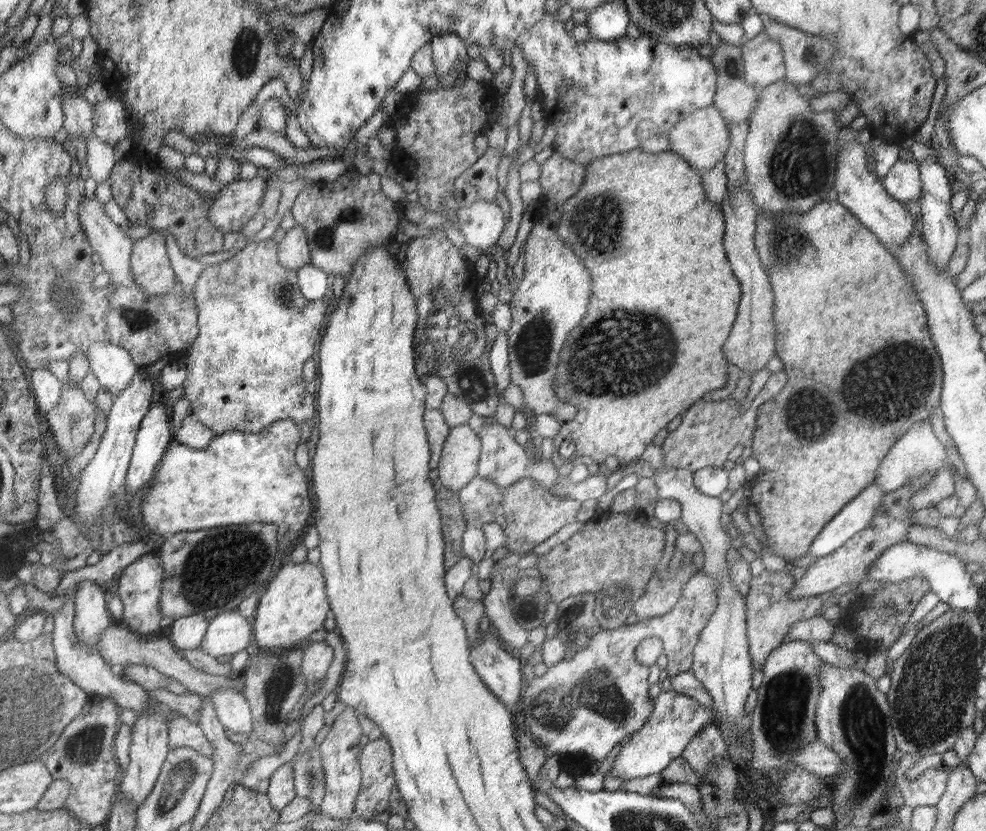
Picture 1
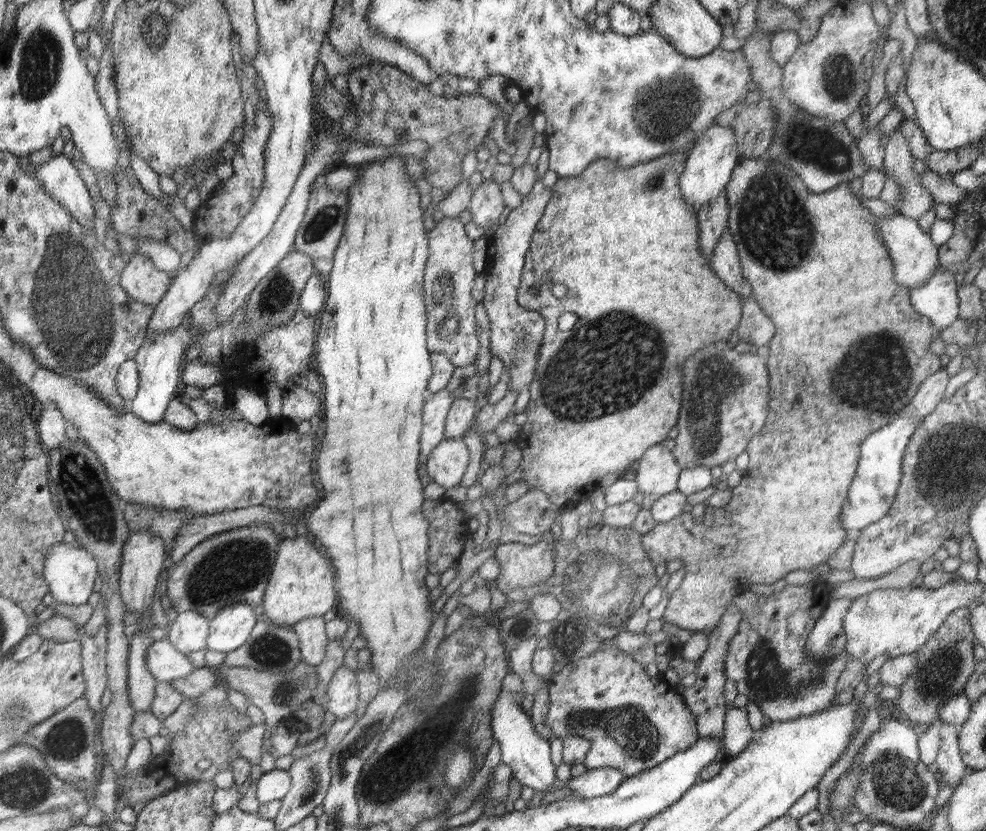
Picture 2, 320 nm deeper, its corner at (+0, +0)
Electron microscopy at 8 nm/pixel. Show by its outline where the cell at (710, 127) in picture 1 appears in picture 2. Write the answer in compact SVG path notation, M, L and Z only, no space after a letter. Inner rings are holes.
M715 124L708 127L687 153L685 167L679 178L680 191L688 201L687 205L698 211L720 197L720 193L726 189L733 170L738 166L741 158L737 149L737 138L731 126Z

